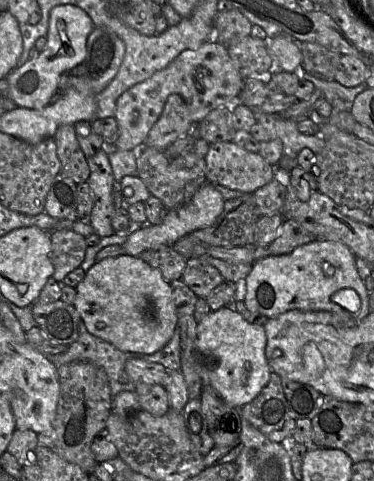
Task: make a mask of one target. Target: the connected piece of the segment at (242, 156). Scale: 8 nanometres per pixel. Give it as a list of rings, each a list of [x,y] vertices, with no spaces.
[[[234,140],[210,144],[204,158],[207,181],[220,184],[231,190],[253,194],[260,187],[268,184],[275,178],[275,167],[270,165],[259,153],[253,153],[241,147]]]

